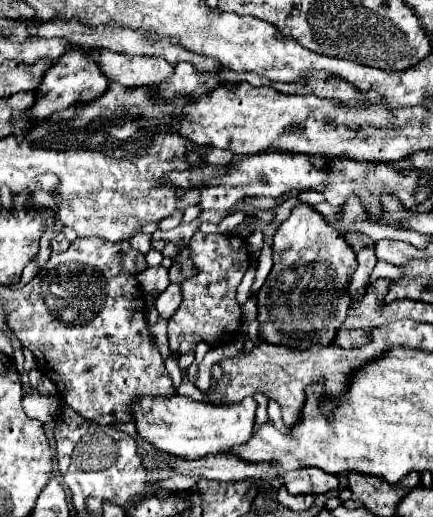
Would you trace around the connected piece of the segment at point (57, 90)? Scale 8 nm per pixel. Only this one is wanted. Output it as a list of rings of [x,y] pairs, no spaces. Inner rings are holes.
[[[69,49],[45,73],[45,77],[37,89],[37,101],[25,115],[29,115],[35,121],[43,121],[51,113],[63,111],[77,101],[93,101],[93,99],[101,97],[107,91],[107,87],[109,87],[109,81],[107,81],[107,77],[103,77],[99,65],[95,65],[95,57],[87,57],[87,53],[75,53],[75,49]]]

